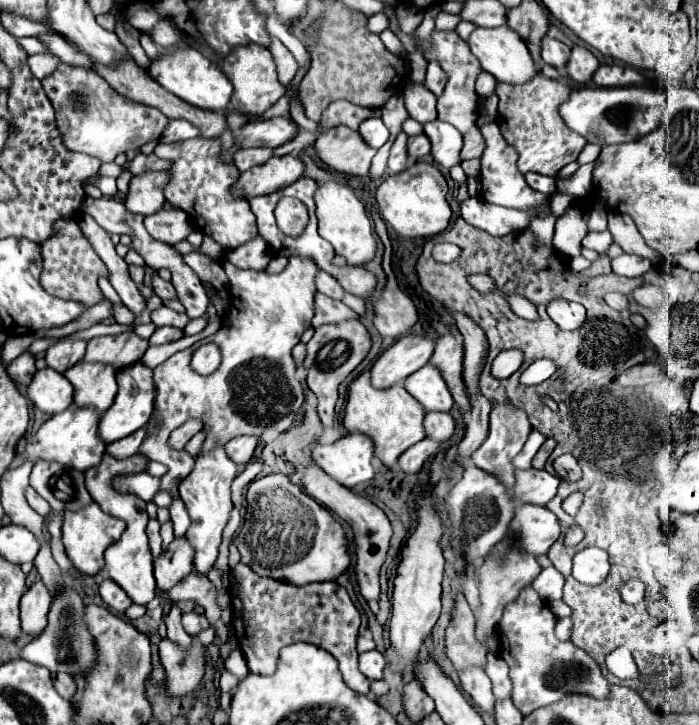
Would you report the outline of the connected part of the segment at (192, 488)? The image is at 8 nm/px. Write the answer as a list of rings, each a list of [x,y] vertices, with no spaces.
[[[214,446],[214,450],[200,450],[200,454],[194,458],[192,472],[180,482],[180,498],[184,500],[184,506],[188,510],[188,516],[192,520],[186,540],[194,548],[194,572],[208,574],[208,570],[214,566],[218,558],[218,548],[222,542],[222,530],[228,524],[230,512],[232,512],[232,500],[230,500],[230,484],[238,476],[236,464],[226,456],[224,446]]]

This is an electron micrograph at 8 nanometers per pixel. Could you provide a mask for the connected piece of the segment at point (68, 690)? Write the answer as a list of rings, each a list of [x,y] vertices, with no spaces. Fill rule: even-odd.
[[[52,672],[52,682],[54,682],[54,688],[60,696],[64,696],[66,700],[72,698],[76,686],[74,686],[74,680],[70,674],[58,674],[58,672]]]

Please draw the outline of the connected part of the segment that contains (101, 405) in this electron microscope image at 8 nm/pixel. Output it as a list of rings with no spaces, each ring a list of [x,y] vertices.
[[[80,360],[64,372],[74,386],[76,406],[94,406],[106,412],[116,396],[116,370],[110,364],[90,364]]]

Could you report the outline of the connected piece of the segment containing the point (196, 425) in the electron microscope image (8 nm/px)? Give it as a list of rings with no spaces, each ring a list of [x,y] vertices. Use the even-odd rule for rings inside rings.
[[[190,418],[186,420],[180,428],[176,428],[172,434],[170,434],[170,440],[168,440],[168,446],[174,448],[174,450],[184,450],[184,446],[188,444],[188,440],[198,434],[202,428],[202,422],[198,418]]]

